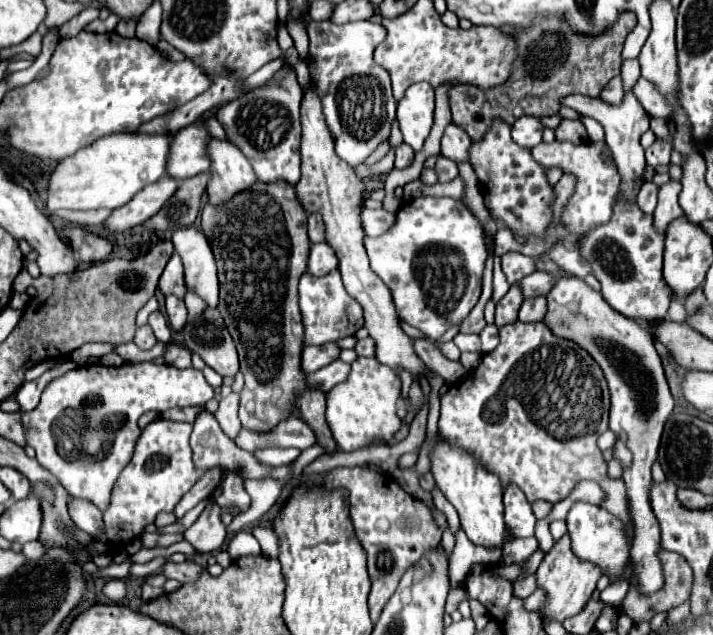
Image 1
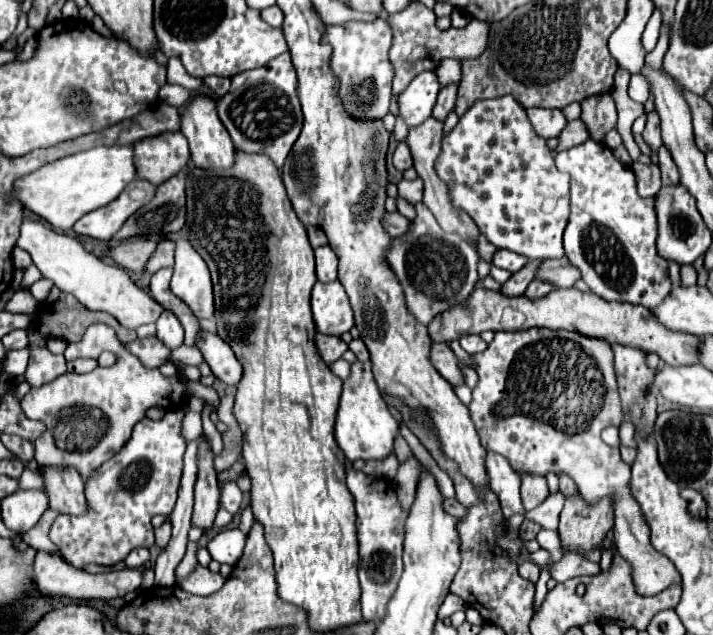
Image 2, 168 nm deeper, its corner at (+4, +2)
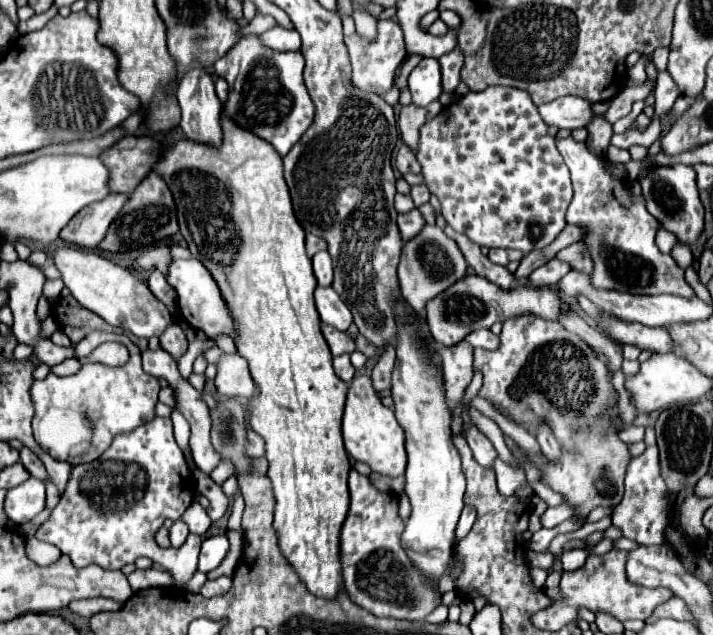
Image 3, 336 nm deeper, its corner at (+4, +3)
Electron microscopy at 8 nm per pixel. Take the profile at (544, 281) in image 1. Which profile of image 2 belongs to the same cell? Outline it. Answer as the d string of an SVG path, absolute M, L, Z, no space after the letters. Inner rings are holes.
M563 256L563 260L545 260L537 272L537 278L553 284L555 288L571 288L581 278L581 272L577 272L577 268L573 268L573 264L569 264Z

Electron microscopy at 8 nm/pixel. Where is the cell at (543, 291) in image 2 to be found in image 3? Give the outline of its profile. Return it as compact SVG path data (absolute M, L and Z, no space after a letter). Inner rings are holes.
M551 259L549 263L545 263L543 267L535 269L529 275L531 285L535 287L547 287L547 285L557 285L565 275L567 275L569 267L565 267L565 263L557 263L557 259Z

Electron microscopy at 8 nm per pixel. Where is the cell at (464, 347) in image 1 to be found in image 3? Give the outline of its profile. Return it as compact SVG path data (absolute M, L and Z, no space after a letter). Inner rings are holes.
M479 329L479 331L473 331L465 337L465 341L471 345L471 347L483 347L483 349L497 349L499 347L499 337L493 335L489 329Z

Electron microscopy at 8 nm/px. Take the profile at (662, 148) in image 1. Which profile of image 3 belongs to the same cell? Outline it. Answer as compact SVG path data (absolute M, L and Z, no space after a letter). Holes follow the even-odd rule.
M663 71L663 73L659 73L659 77L657 77L657 87L655 87L653 95L655 95L655 105L653 105L655 117L661 117L661 115L665 115L667 111L671 111L675 99L677 99L681 93L677 91L677 85L673 85L673 79L669 77L669 73Z

